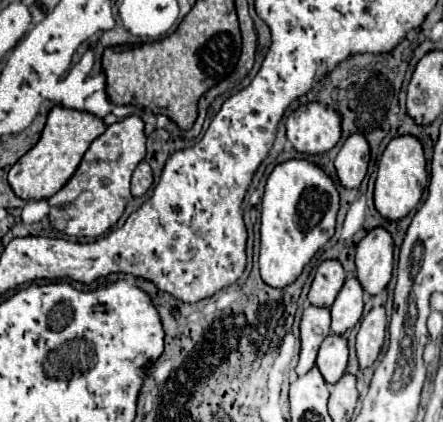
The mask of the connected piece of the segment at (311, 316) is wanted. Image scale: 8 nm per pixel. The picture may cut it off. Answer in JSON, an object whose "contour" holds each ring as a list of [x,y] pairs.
{"contour":[[[306,305],[300,321],[300,359],[296,365],[296,375],[306,375],[316,361],[320,343],[330,335],[328,309]]]}

